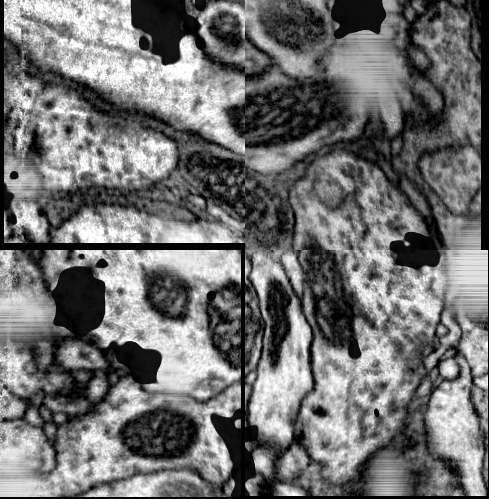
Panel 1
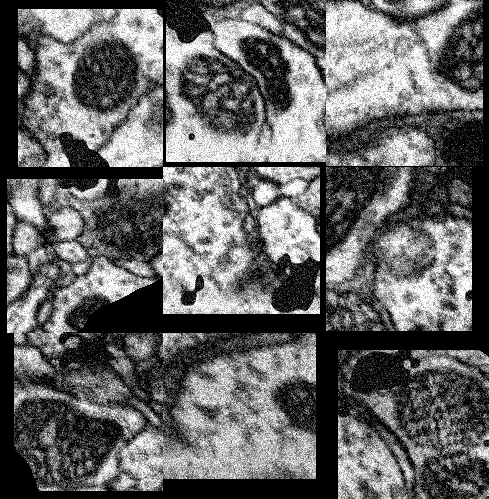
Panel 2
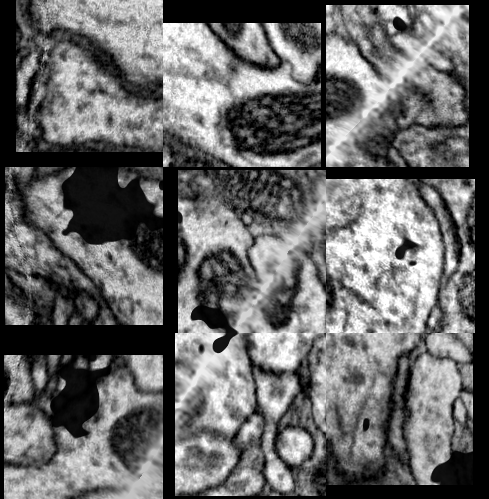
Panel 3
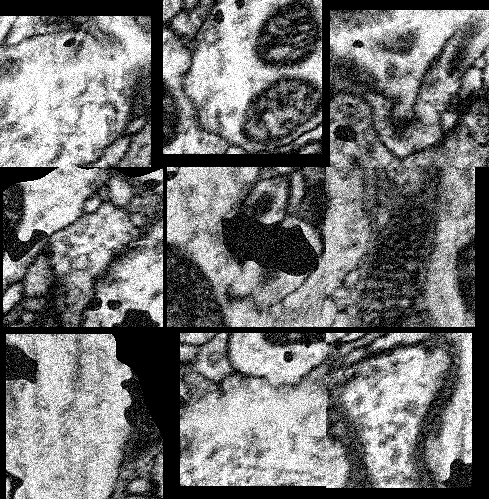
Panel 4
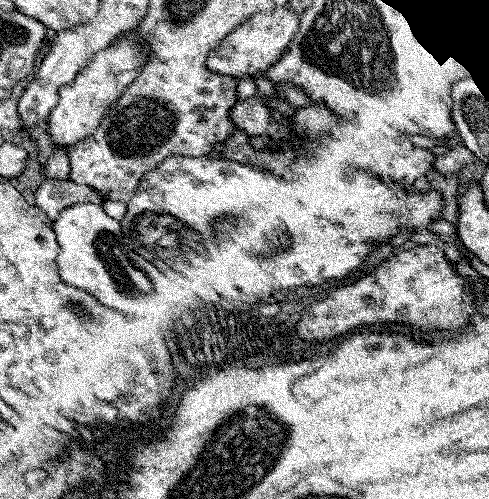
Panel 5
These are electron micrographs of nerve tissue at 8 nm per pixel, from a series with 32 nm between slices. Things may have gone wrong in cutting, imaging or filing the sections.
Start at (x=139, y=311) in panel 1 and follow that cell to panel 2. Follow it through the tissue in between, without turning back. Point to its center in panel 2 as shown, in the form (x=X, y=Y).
(x=310, y=418)

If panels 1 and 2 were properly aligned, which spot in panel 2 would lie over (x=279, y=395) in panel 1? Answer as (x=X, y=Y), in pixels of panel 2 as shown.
(x=301, y=121)

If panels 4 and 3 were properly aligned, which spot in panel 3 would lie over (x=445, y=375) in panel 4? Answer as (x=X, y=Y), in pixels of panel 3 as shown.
(x=78, y=53)

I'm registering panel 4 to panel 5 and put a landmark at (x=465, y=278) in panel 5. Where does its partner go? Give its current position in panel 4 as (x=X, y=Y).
(x=396, y=343)

